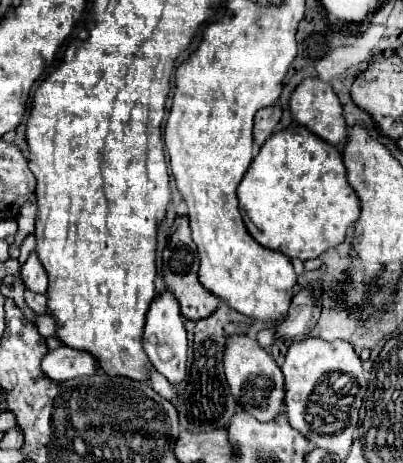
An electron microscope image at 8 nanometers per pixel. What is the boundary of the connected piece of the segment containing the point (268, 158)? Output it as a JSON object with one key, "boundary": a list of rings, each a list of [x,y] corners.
{"boundary":[[[302,125],[274,133],[238,187],[246,229],[264,247],[300,261],[320,257],[344,241],[360,215],[360,199],[346,179],[342,153]]]}

